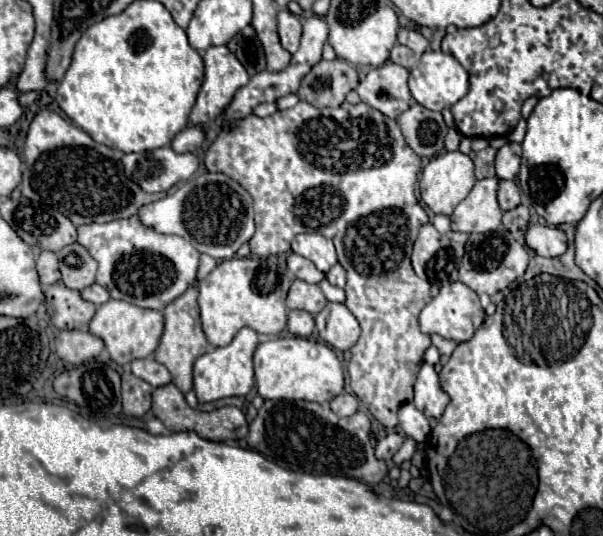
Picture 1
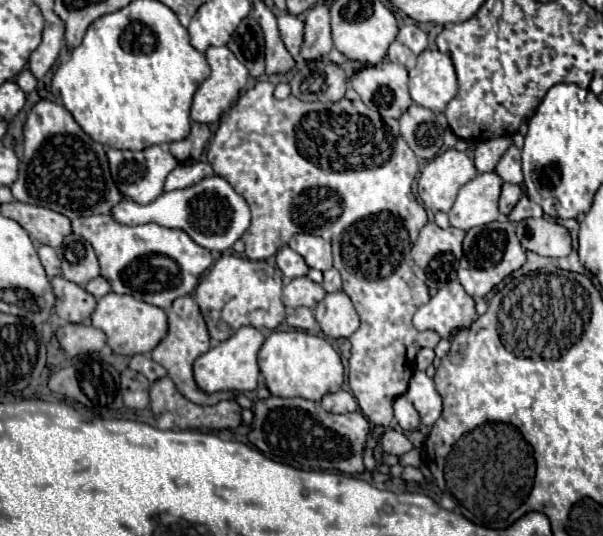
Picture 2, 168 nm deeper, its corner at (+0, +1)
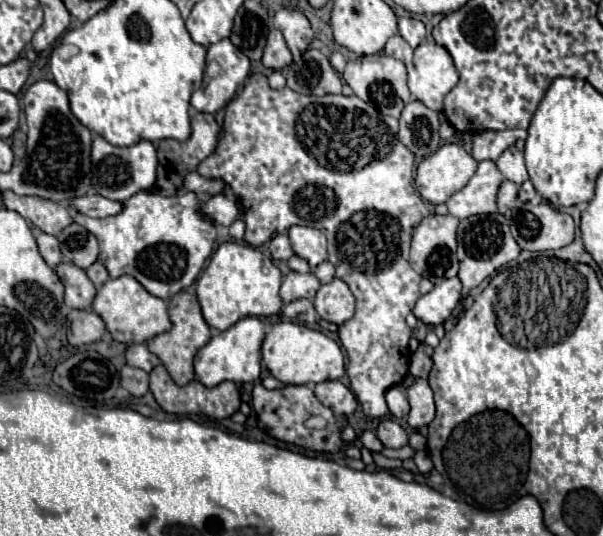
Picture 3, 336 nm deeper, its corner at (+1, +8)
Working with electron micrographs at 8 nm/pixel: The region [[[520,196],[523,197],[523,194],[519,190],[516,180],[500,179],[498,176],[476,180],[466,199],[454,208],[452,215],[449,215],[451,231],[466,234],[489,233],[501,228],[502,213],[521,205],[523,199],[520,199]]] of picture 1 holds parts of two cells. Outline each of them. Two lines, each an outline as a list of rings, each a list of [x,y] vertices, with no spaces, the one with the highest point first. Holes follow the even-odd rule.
[[[498,176],[476,180],[466,199],[449,215],[451,231],[489,233],[502,227],[503,216],[497,201],[500,180]]]
[[[501,179],[499,181],[497,201],[498,204],[500,204],[502,213],[511,211],[511,209],[515,209],[515,207],[521,205],[523,199],[520,199],[520,196],[523,197],[523,194],[521,190],[519,190],[516,180]]]

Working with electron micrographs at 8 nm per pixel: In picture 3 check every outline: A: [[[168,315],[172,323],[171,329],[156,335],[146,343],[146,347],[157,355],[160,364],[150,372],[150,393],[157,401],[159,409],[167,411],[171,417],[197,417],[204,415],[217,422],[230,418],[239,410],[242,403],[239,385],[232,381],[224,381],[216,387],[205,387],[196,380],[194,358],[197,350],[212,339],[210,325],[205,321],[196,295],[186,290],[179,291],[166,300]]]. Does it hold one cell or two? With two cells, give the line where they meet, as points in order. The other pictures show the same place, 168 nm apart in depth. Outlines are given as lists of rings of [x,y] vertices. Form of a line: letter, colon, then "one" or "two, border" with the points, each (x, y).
A: two, border (160, 364), (179, 385), (195, 380)

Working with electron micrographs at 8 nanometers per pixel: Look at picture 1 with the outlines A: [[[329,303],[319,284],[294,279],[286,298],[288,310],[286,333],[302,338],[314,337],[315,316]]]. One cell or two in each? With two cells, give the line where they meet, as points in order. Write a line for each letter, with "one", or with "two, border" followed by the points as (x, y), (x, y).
A: two, border (288, 311), (290, 309), (301, 309), (315, 315)

